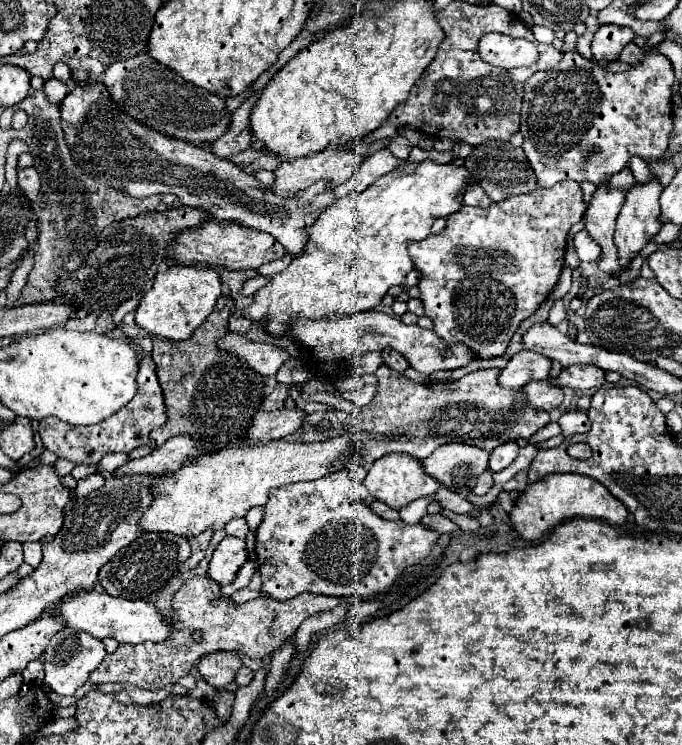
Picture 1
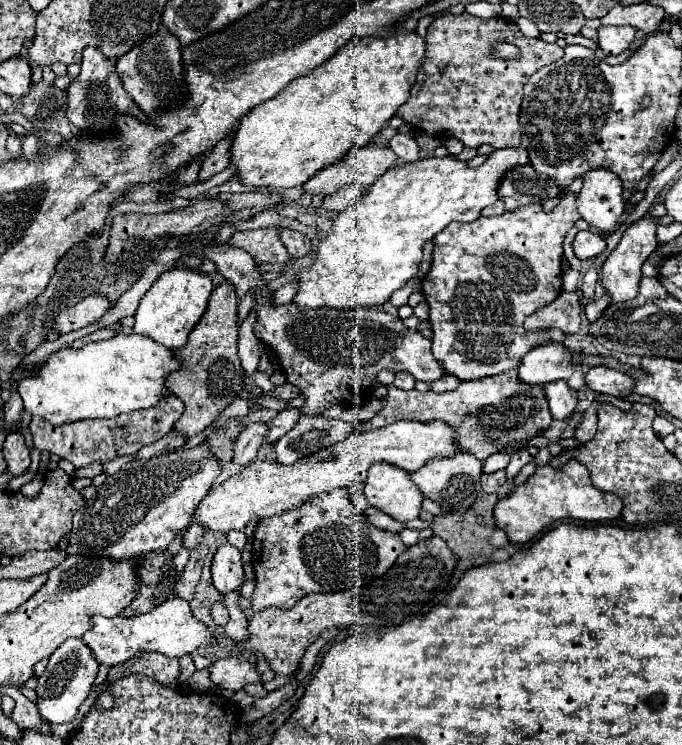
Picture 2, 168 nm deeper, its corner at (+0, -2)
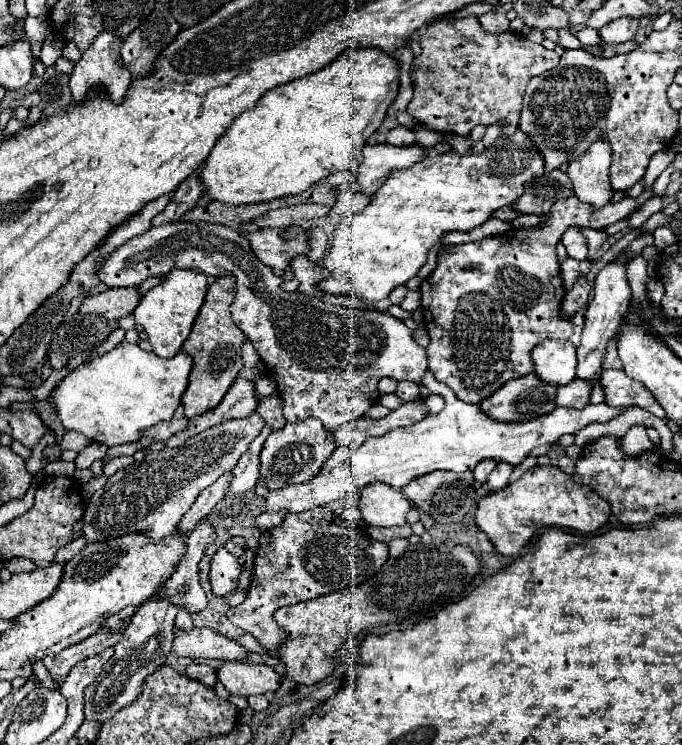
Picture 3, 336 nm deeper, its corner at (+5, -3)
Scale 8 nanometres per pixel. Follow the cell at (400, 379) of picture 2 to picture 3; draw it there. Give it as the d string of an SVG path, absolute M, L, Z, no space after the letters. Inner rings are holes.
M399 381L395 395L403 401L413 401L419 397L419 385L415 385L413 381Z

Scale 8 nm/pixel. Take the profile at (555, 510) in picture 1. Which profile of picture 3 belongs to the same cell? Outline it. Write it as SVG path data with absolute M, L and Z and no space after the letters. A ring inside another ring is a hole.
M537 465L523 473L515 483L505 489L481 497L475 521L479 529L489 537L495 551L505 557L515 557L527 545L537 529L543 527L565 527L581 533L593 533L607 523L611 507L585 485L575 483L559 467Z

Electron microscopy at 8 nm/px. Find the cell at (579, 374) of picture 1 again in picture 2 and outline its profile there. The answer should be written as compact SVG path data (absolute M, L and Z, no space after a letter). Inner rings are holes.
M590 368L584 376L586 384L590 390L594 392L602 392L602 394L610 394L610 396L624 396L630 392L630 388L636 384L636 380L632 380L630 376L626 376L620 370L612 370L612 368Z

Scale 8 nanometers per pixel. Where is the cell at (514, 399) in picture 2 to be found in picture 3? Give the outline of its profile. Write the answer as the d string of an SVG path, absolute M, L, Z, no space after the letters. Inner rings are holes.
M529 373L527 377L507 381L479 407L499 421L529 421L557 407L555 389L555 385L547 385L535 373Z

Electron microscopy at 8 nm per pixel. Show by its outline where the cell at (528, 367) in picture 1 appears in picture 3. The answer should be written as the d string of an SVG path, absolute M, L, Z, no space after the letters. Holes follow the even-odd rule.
M543 341L533 349L535 373L549 385L567 385L575 379L575 347L571 341Z

